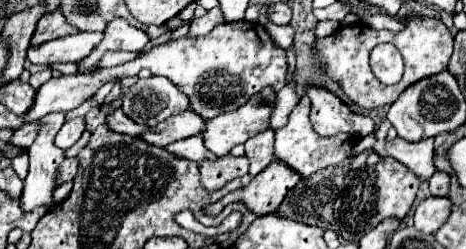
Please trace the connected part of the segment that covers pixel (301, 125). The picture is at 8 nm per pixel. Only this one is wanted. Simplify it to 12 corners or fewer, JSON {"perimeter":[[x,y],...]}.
{"perimeter":[[308,96],[274,132],[274,158],[300,178],[342,164],[348,134],[318,136]]}

